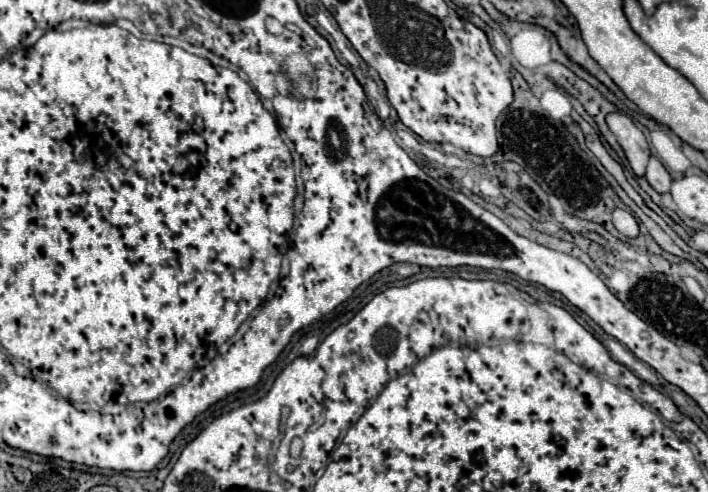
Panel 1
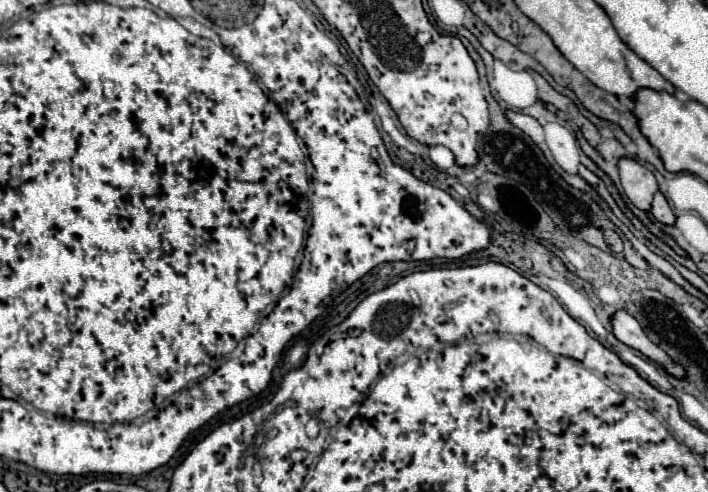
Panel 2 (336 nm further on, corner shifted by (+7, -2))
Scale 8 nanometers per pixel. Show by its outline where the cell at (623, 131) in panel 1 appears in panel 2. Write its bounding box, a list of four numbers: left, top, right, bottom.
[619,158,657,212]

